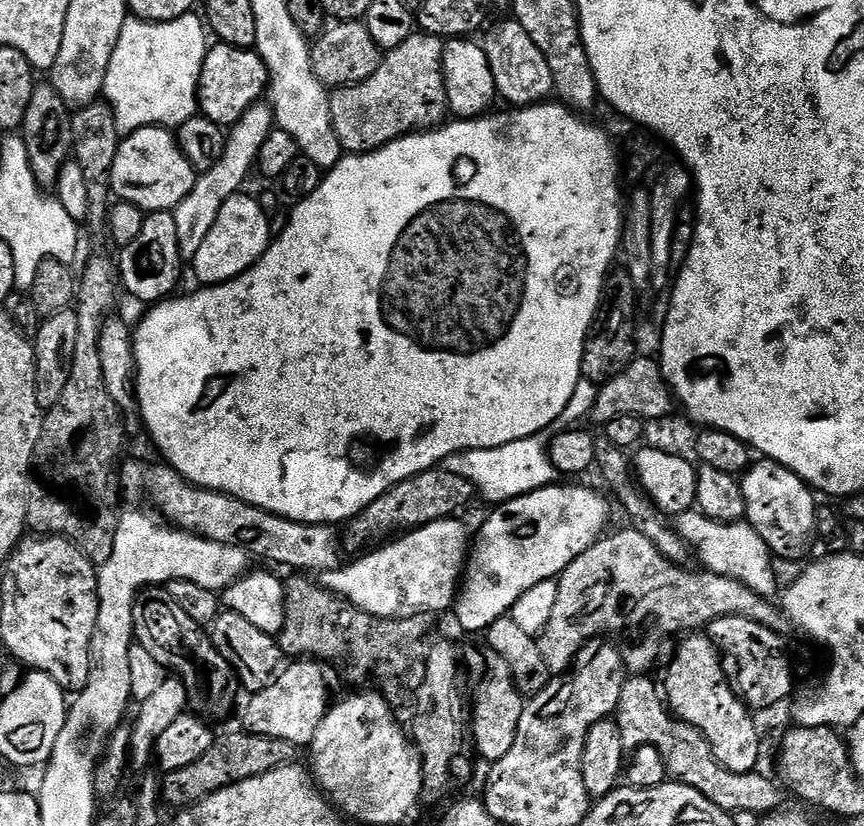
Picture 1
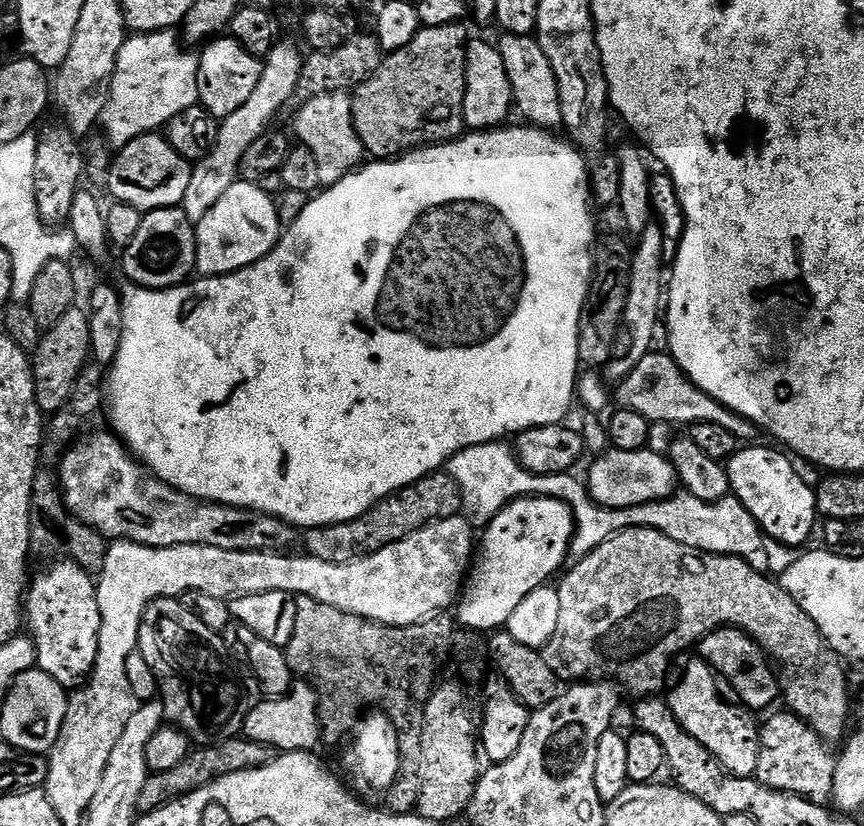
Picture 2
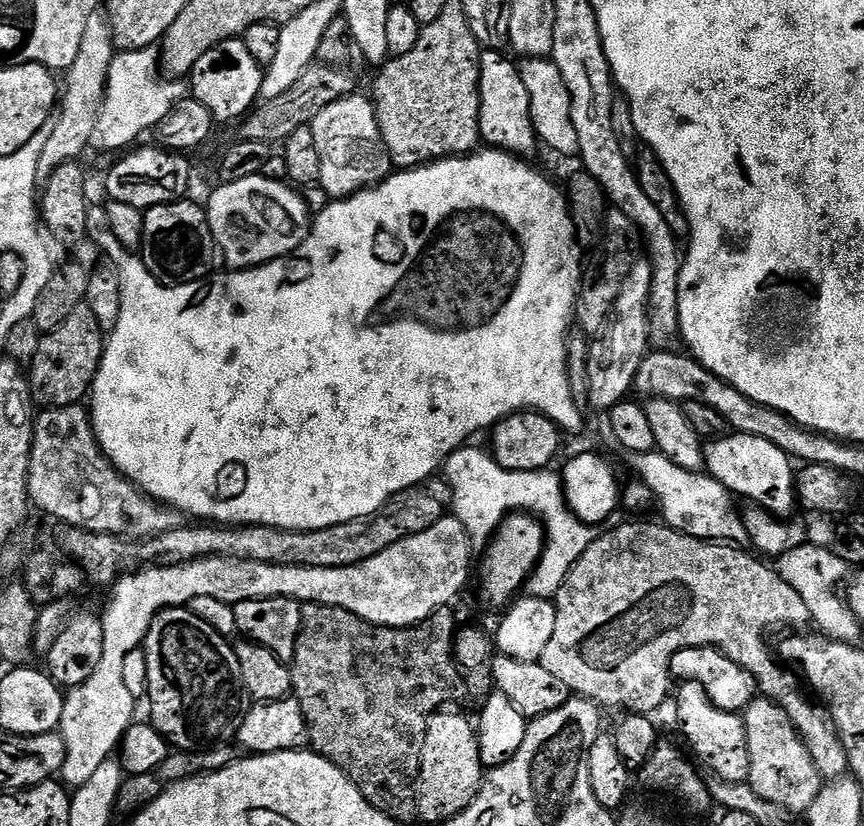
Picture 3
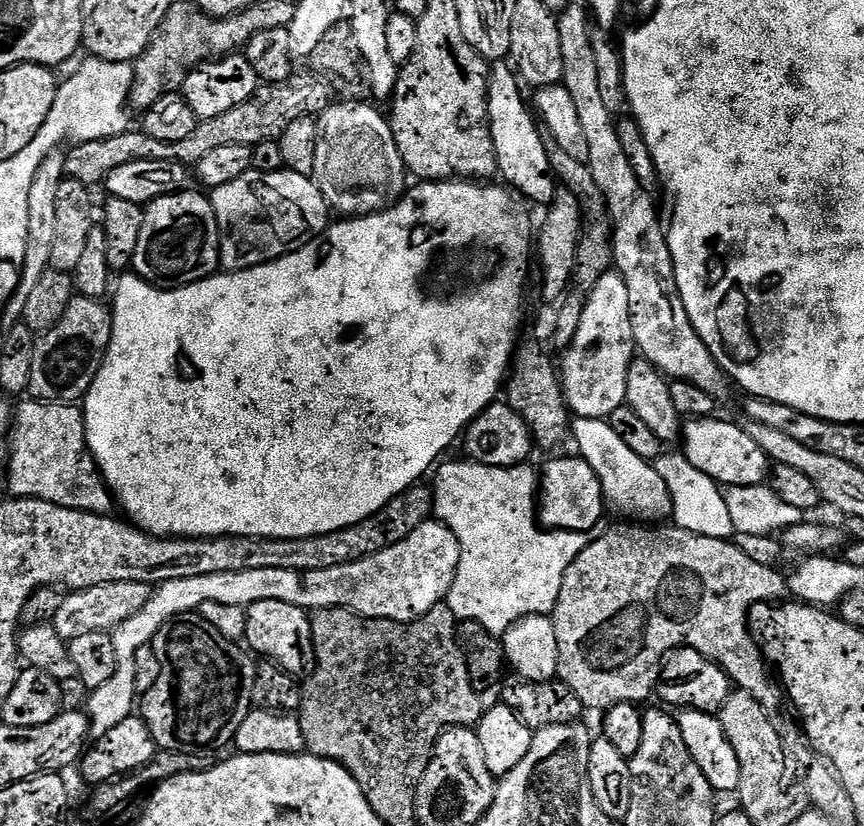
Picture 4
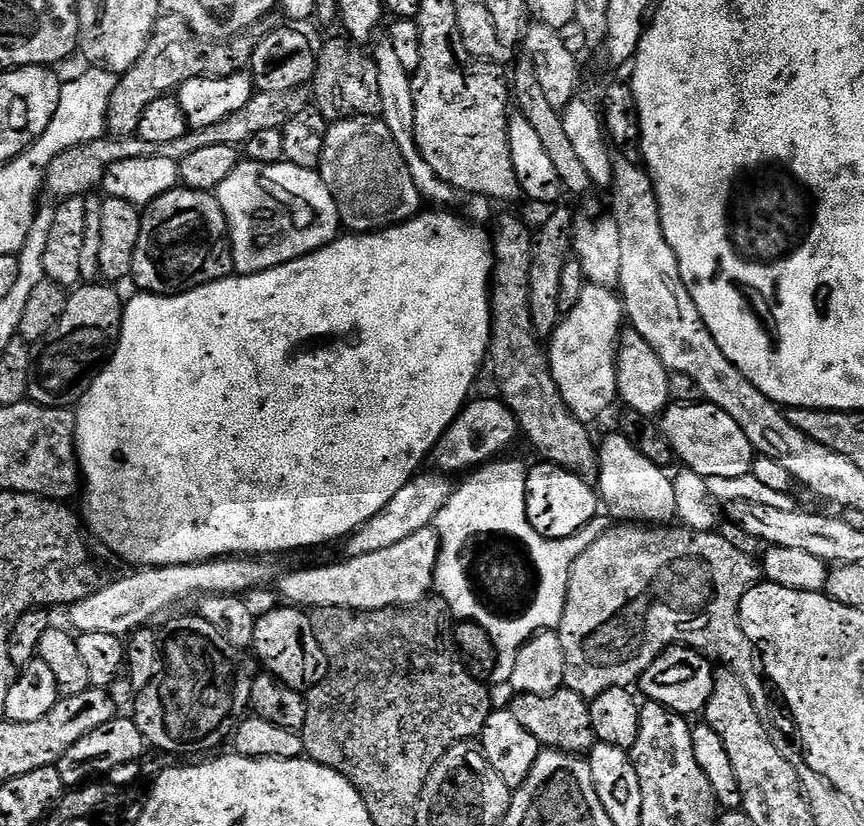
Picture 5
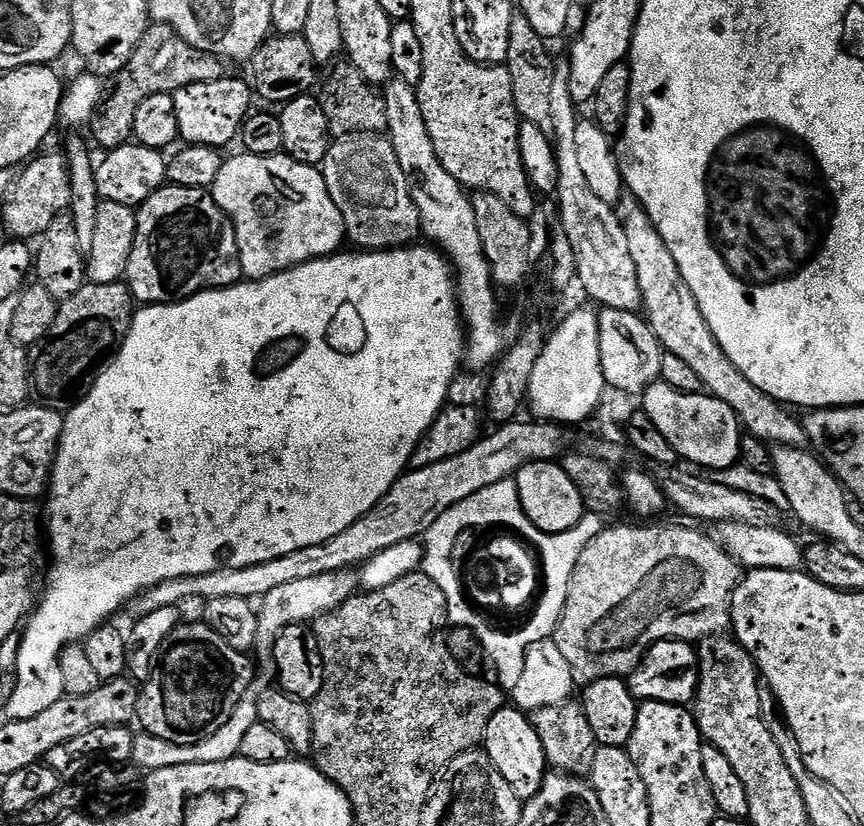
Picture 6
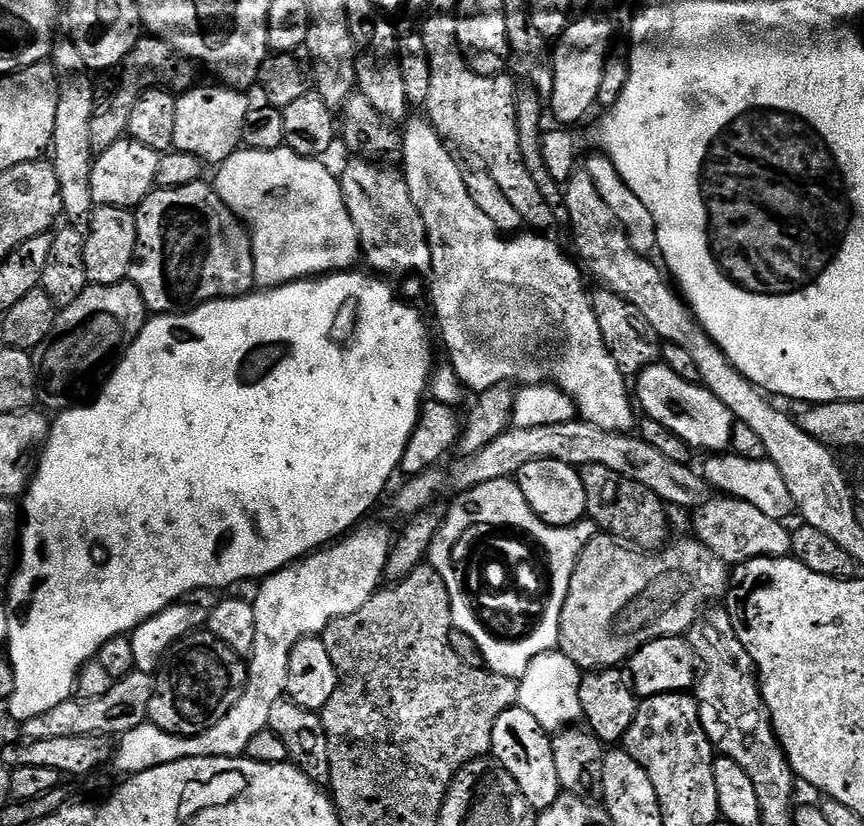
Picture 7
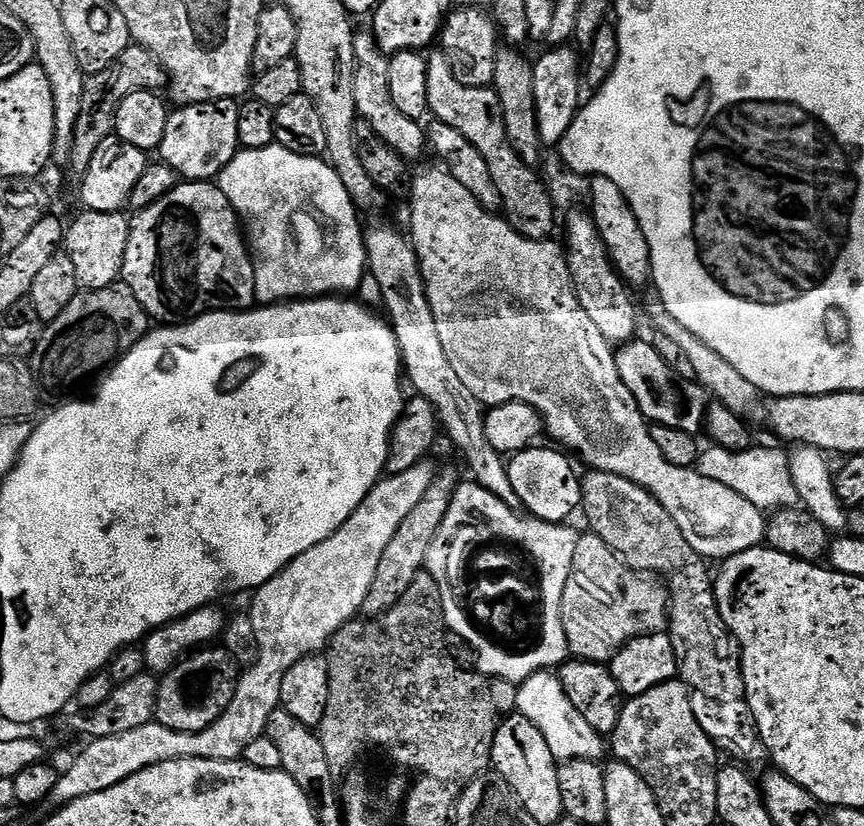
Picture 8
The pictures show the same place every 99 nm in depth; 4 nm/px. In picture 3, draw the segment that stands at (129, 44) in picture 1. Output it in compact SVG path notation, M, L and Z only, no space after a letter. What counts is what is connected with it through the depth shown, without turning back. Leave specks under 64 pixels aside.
M155 47L117 51L112 57L112 65L108 71L104 111L94 126L95 143L104 144L106 151L117 151L116 153L135 145L135 140L143 132L151 133L156 125L162 122L162 118L170 114L177 100L185 99L185 96L186 88L183 83L173 82L158 71L158 52Z

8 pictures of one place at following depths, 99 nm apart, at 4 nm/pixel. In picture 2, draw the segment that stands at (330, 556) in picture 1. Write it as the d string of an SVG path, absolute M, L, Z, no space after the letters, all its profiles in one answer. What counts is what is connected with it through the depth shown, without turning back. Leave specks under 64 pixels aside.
M111 431L96 432L93 436L79 437L78 442L73 443L71 447L65 451L64 455L58 461L58 487L60 494L64 498L64 506L75 519L80 520L86 526L90 526L95 532L99 532L105 540L109 542L119 542L121 540L131 540L134 544L141 544L147 548L173 548L174 546L190 546L197 544L198 546L210 546L218 550L230 550L231 552L251 552L253 554L284 554L289 551L288 548L292 543L297 543L298 532L293 525L287 524L285 520L280 520L276 516L268 516L264 512L253 512L250 508L235 508L229 504L213 504L210 500L199 500L190 494L186 494L182 490L178 490L174 486L170 486L166 482L162 482L157 478L151 470L149 470L141 461L137 460L131 452L128 451L123 440Z

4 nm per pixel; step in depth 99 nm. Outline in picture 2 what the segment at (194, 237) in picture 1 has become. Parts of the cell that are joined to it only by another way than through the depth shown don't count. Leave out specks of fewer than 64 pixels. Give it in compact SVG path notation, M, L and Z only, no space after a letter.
M284 42L277 43L272 53L263 61L263 66L264 72L258 86L254 86L250 98L246 98L246 102L242 102L242 106L234 110L234 114L223 117L216 145L193 167L190 186L186 186L186 198L182 207L184 213L194 222L206 218L206 214L214 210L218 198L222 198L222 194L226 194L226 190L230 190L230 186L237 183L242 154L246 154L246 149L263 132L273 127L272 119L287 106L288 99L291 101L295 97L300 71L304 68L302 52L300 56L298 49L291 48Z

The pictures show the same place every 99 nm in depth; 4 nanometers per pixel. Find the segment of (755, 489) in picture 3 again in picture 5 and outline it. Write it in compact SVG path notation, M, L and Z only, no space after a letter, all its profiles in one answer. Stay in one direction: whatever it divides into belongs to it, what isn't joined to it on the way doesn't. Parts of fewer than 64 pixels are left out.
M679 402L669 403L662 413L662 427L664 437L670 442L675 459L681 460L683 467L689 472L697 472L705 478L742 478L752 471L754 449L750 438L742 434L742 426L726 414L716 404L701 402L699 404L682 404Z

